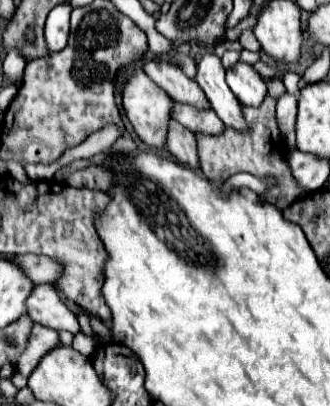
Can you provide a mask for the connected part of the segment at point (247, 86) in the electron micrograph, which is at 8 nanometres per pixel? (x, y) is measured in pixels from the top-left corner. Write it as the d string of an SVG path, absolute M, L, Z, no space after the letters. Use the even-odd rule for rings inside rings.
M241 61L227 71L227 85L237 95L241 105L247 107L259 107L267 97L265 81L253 71L251 65L245 65Z

